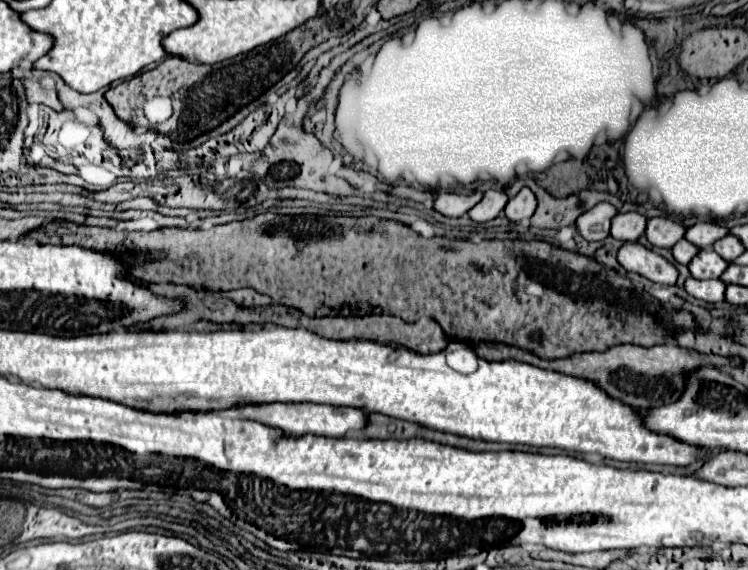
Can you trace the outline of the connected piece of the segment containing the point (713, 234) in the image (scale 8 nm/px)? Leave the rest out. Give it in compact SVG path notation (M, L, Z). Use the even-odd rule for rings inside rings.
M698 222L686 230L684 238L698 248L708 248L726 234L728 234L728 228L724 228L716 222Z

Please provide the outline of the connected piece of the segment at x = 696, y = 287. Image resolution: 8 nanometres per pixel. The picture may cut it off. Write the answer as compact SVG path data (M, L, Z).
M686 278L684 290L704 302L722 302L724 300L724 288L726 284L722 280L696 280L696 278Z

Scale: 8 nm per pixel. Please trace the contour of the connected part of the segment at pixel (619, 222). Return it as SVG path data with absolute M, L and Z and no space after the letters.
M624 212L612 218L610 234L622 242L634 242L644 234L644 228L646 228L646 216L638 212Z

